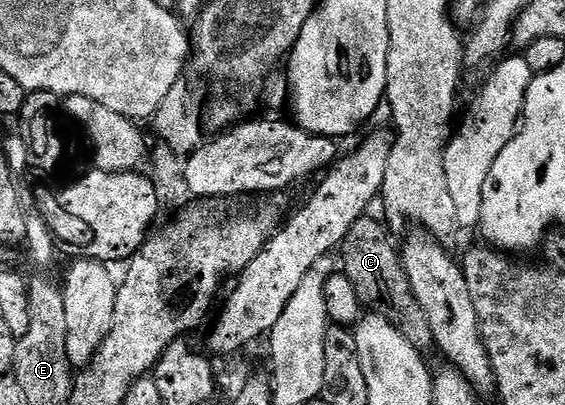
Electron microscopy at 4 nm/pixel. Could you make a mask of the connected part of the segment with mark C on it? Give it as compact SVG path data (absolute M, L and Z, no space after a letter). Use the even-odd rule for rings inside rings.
M366 214L359 217L343 238L339 247L340 271L344 272L347 278L351 278L351 286L355 286L362 305L385 316L391 326L395 326L399 334L403 334L403 338L411 342L411 346L418 350L432 349L434 342L431 322L427 322L427 313L423 306L419 306L419 298L415 298L411 282L407 282L398 245L395 240L393 244L388 230L379 221L372 220L371 216Z

